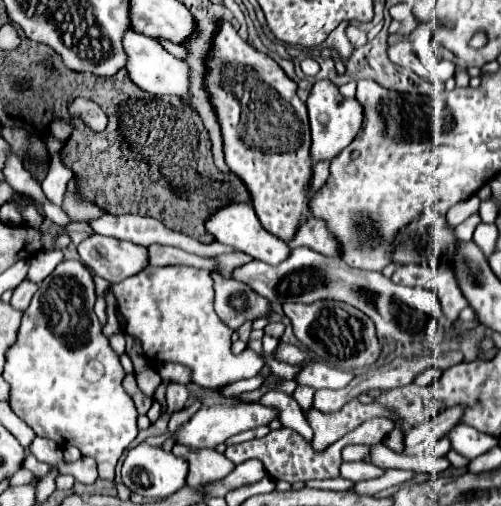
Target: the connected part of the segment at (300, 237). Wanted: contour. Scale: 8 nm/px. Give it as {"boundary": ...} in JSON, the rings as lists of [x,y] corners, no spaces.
{"boundary":[[[310,216],[308,222],[298,228],[298,234],[288,242],[288,246],[290,248],[308,246],[308,248],[314,248],[320,254],[338,256],[338,244],[336,244],[336,240],[326,230],[326,224],[322,220],[318,220],[318,218],[314,218],[314,216]]]}

